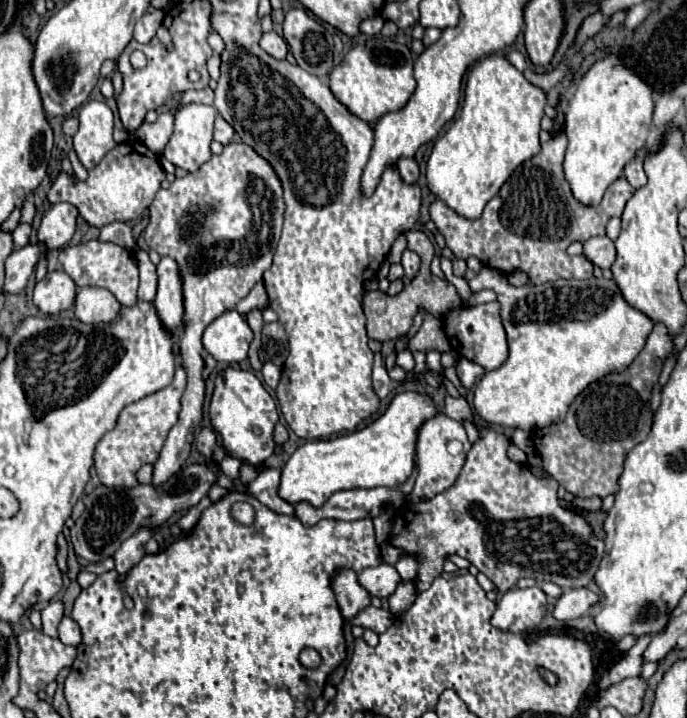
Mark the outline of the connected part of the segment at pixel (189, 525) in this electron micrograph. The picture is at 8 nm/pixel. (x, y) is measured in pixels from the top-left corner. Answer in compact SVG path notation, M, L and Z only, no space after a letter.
M205 496L197 506L193 506L185 516L181 516L181 520L179 520L179 526L181 526L181 530L185 530L185 532L191 532L193 528L195 528L195 524L197 524L197 520L201 518L201 512L207 508L211 504L211 500Z

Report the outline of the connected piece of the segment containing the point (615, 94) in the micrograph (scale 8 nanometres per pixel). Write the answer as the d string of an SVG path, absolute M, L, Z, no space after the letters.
M625 50L609 54L589 68L577 84L565 112L565 134L569 144L565 150L563 172L573 196L585 206L601 202L609 184L623 176L625 164L645 146L651 132L651 88L621 62L623 52Z

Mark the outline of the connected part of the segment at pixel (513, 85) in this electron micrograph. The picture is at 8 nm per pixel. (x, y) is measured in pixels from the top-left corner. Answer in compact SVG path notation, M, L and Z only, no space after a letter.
M487 56L477 62L465 82L459 118L437 140L427 160L427 186L433 196L463 218L479 218L513 170L539 152L539 122L545 104L545 92L529 84L507 58Z

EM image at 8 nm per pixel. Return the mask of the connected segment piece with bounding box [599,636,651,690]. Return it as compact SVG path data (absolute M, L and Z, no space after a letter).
M643 636L643 638L637 640L637 644L635 644L629 652L625 652L621 658L617 658L617 660L611 664L611 668L607 670L607 674L601 676L599 688L601 688L601 690L607 690L609 686L619 684L619 682L625 680L625 678L639 676L639 674L641 674L641 666L643 666L643 652L645 652L645 648L649 646L649 642L651 642L651 638Z

